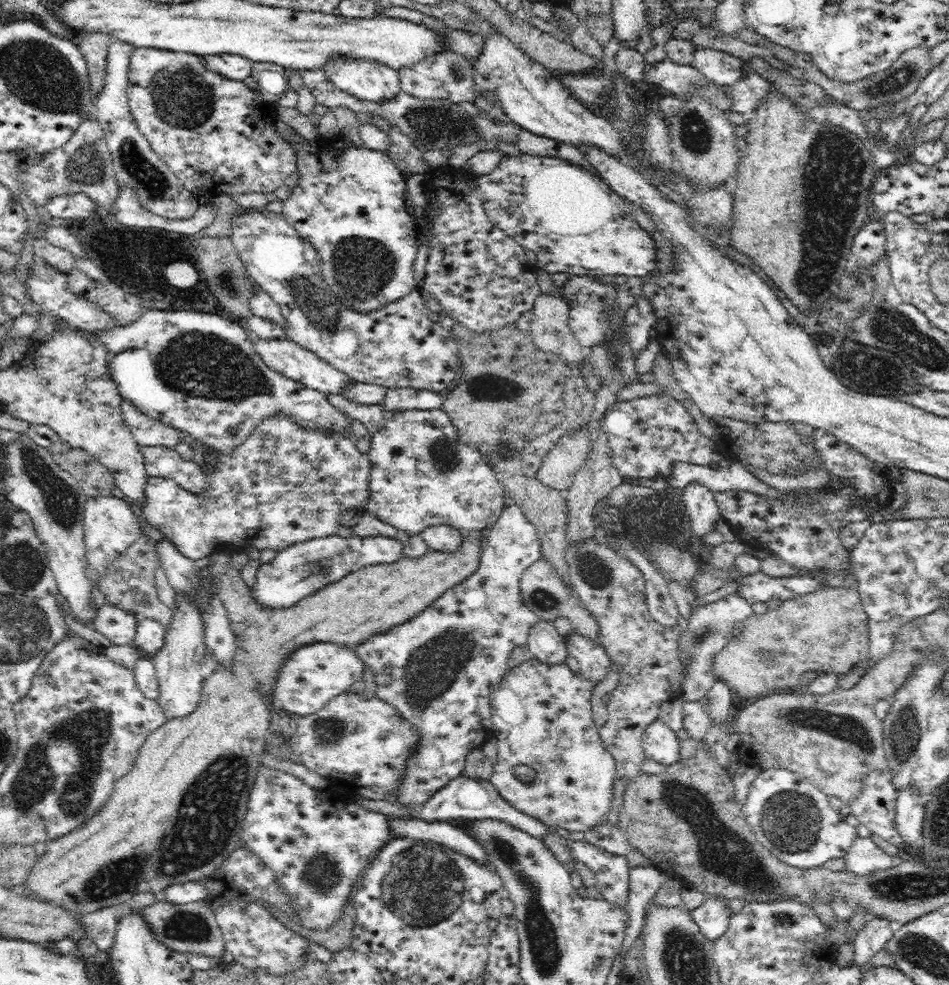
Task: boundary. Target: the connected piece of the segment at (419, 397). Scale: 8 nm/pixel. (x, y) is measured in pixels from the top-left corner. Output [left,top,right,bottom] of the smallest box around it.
[380,387,444,412]

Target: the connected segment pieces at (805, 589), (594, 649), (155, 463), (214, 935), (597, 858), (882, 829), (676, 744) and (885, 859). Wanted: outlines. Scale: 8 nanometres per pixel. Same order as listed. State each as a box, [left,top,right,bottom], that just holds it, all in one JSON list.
[[736,571,824,605],[563,628,610,685],[142,446,208,494],[142,900,225,956],[570,839,631,910],[849,770,906,852],[643,718,680,766],[846,836,896,876]]

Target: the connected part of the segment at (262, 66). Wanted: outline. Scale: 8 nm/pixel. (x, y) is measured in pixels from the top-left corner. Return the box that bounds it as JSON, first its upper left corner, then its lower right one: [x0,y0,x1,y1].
[251,62,290,103]

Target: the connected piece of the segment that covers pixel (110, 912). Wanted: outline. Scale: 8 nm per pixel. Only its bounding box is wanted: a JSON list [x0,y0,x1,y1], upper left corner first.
[80,905,119,951]

